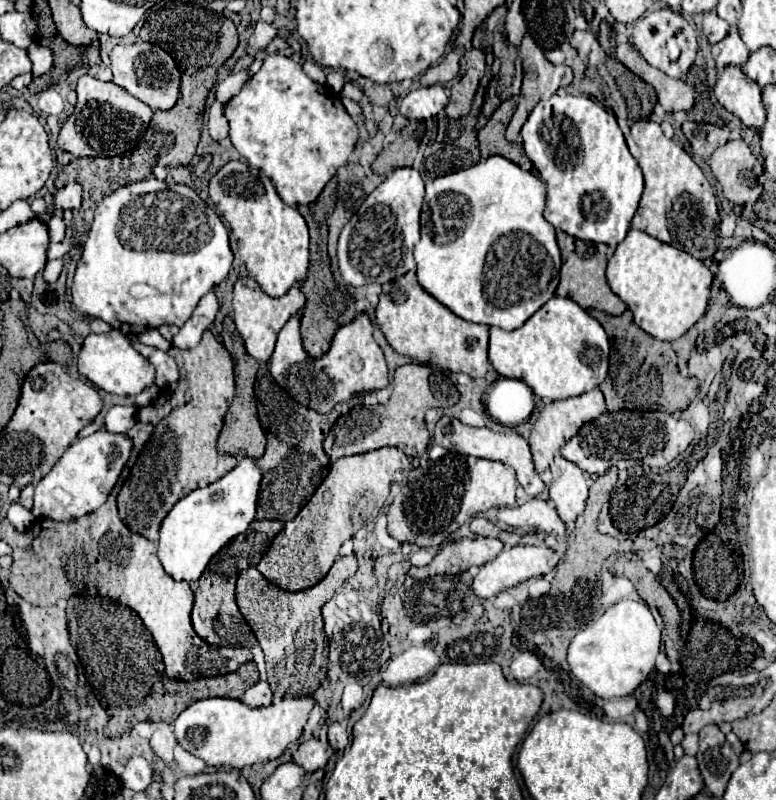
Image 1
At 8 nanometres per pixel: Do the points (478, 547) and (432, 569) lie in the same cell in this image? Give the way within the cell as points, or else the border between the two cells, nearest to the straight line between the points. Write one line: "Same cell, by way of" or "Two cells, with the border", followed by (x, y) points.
Same cell, by way of (433, 567)

